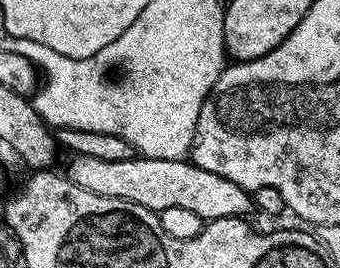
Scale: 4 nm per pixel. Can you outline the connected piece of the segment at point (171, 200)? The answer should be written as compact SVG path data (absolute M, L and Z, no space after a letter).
M72 155L71 161L67 164L65 175L67 179L72 180L77 186L81 186L85 190L93 190L93 194L105 194L105 198L121 198L125 202L137 202L137 206L145 206L145 210L154 212L156 214L170 210L171 207L177 206L184 210L190 210L191 213L197 214L197 218L203 221L216 220L217 218L233 218L238 216L240 218L250 217L250 212L253 212L253 196L247 189L237 186L237 182L229 182L229 178L221 178L221 174L212 174L209 170L201 170L201 166L191 163L190 159L184 158L181 160L166 160L165 158L149 158L148 156L135 155L132 160L125 162L105 162L102 158L89 158L88 156Z

